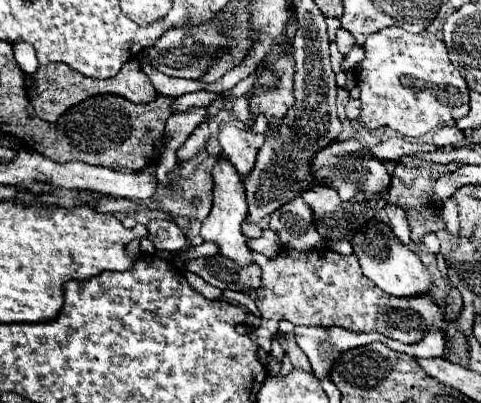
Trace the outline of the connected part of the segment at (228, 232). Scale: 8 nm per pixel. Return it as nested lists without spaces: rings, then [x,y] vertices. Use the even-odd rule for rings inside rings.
[[[221,157],[215,163],[215,167],[211,169],[211,177],[213,177],[213,207],[211,207],[209,217],[203,221],[201,237],[203,237],[203,241],[215,243],[219,253],[233,259],[237,265],[249,267],[249,265],[253,265],[253,259],[251,259],[253,251],[247,247],[245,235],[241,231],[241,223],[247,217],[247,201],[243,197],[243,179],[239,177],[239,173],[231,165],[231,161],[227,161],[225,157]]]

